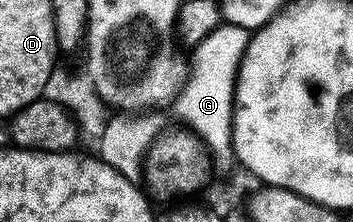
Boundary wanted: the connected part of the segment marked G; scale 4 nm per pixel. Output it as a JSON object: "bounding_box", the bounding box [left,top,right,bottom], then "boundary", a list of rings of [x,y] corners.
{"bounding_box":[171,23,250,150],"boundary":[[[224,23],[212,29],[201,42],[192,46],[193,62],[188,62],[185,84],[171,102],[174,115],[183,117],[210,150],[228,150],[233,140],[233,95],[237,91],[237,72],[250,36],[250,30]]]}

